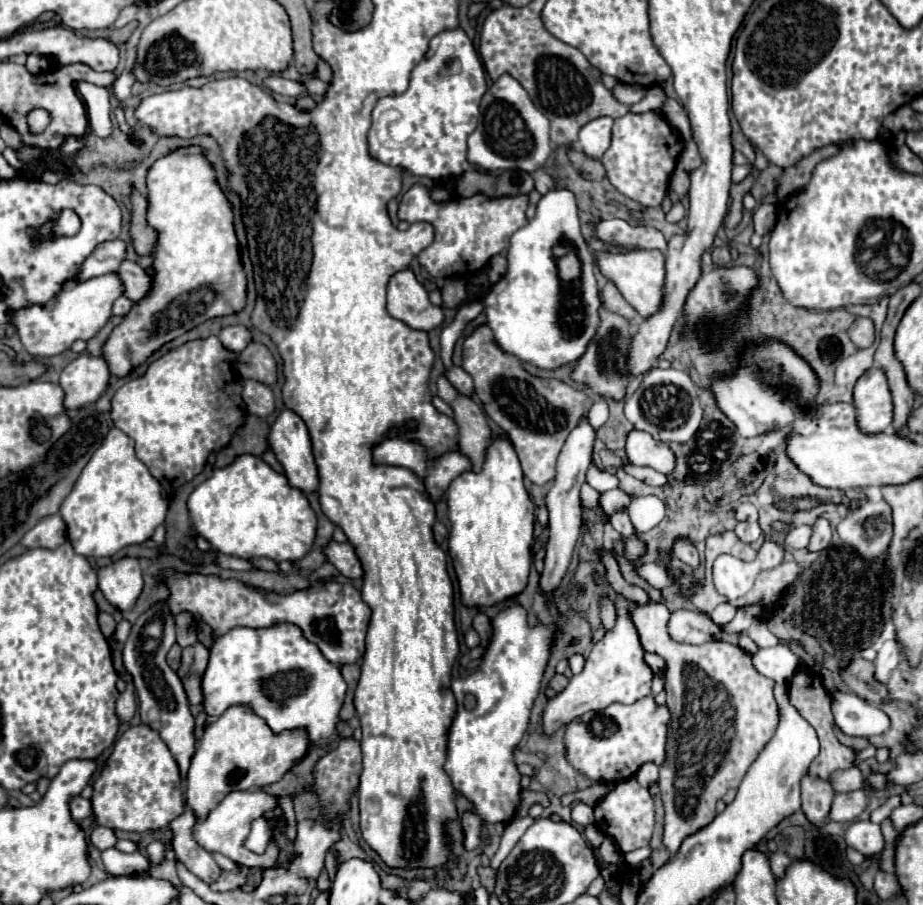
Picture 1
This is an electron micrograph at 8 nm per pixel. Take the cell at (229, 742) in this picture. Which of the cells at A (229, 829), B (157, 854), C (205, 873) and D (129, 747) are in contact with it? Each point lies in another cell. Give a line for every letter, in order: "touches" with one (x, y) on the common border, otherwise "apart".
A: touches (225, 796)
B: apart
C: touches (192, 810)
D: touches (184, 791)

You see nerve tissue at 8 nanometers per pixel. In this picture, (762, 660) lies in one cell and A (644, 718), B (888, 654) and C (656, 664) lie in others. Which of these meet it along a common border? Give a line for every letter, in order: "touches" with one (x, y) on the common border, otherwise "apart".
A: apart
B: apart
C: apart

